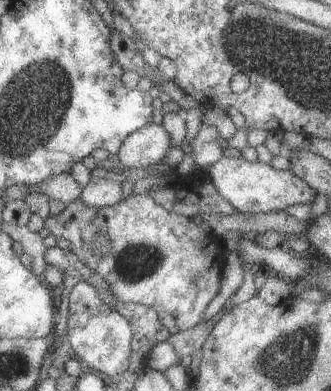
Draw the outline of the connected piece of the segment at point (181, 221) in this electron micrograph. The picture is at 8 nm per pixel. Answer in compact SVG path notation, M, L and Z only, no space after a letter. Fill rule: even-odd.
M148 192L132 193L119 204L107 208L85 206L81 199L66 204L65 209L58 215L49 215L45 228L57 239L63 238L72 245L72 252L87 266L103 274L109 282L109 289L115 296L126 302L143 304L157 310L159 322L174 335L185 331L202 322L201 316L209 302L219 292L221 285L221 263L225 258L227 248L221 237L201 234L193 218L167 211L157 203ZM95 233L108 233L111 238L111 254L97 256L91 240Z

